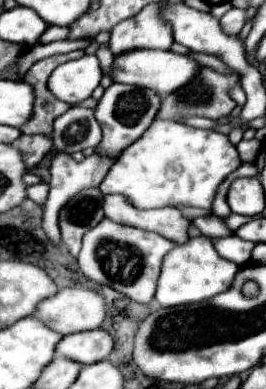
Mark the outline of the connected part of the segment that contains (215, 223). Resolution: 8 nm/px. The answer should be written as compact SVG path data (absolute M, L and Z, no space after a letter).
M218 216L196 218L196 220L192 220L192 224L194 224L204 236L228 236L228 234L232 234Z

